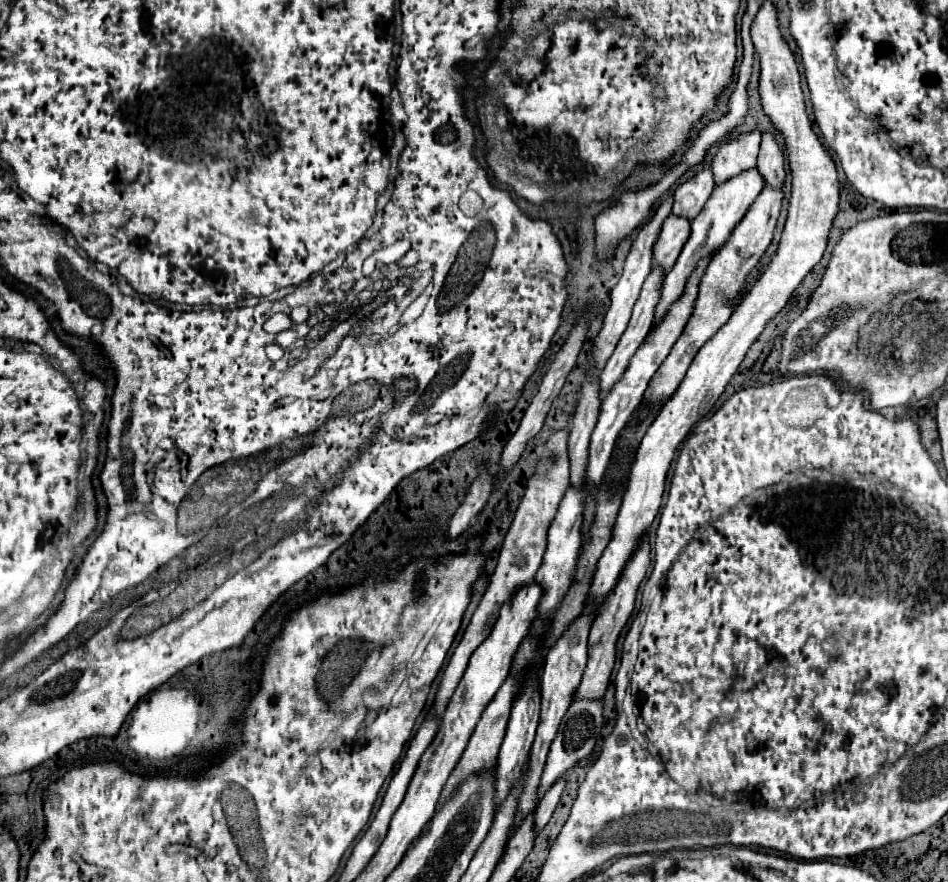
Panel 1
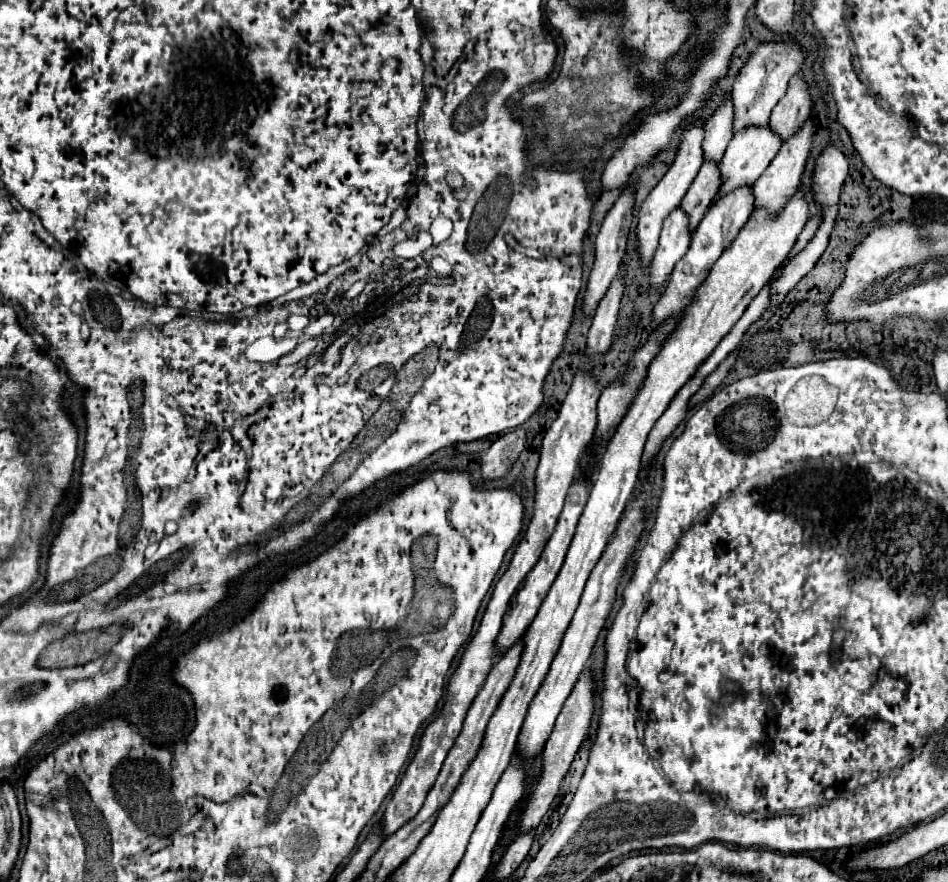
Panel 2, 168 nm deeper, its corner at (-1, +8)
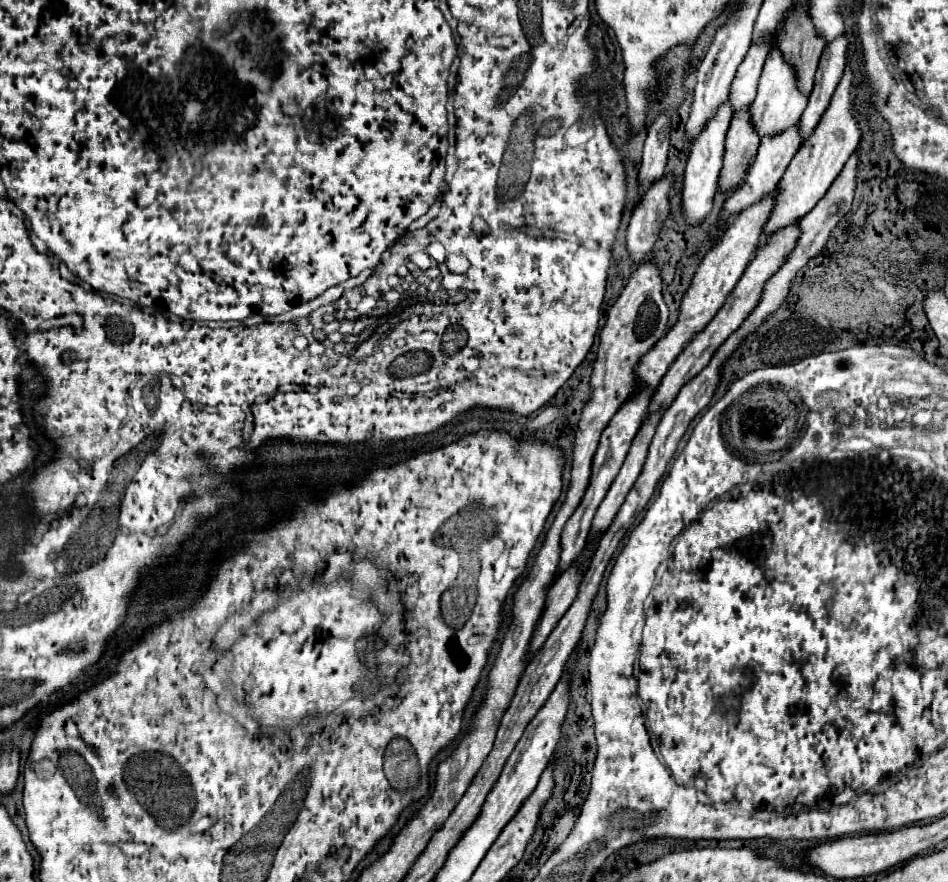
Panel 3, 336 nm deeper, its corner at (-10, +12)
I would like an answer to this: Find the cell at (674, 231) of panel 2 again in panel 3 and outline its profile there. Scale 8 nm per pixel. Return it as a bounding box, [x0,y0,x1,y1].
[682,100,734,226]

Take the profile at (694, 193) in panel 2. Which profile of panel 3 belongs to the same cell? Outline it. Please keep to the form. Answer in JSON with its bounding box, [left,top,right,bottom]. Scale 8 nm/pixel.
[720,106,760,190]

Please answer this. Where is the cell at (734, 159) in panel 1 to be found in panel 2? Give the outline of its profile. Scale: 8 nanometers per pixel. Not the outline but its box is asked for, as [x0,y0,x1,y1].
[731,42,803,134]

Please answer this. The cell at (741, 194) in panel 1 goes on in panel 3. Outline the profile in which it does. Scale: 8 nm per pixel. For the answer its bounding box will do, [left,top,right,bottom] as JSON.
[752,46,808,136]

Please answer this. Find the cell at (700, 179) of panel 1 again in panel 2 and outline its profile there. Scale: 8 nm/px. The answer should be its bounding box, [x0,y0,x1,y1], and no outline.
[703,100,731,162]

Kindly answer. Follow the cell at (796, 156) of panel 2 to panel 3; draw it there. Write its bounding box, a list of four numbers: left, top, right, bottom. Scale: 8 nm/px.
[800,34,848,138]

